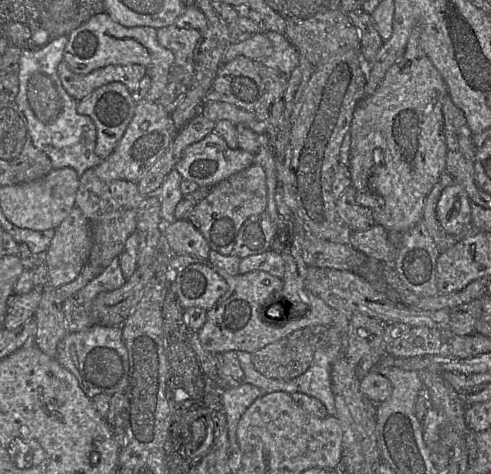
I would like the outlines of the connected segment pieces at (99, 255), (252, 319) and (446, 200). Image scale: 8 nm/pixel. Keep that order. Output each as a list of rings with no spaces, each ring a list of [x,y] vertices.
[[[94,168],[87,169],[79,177],[75,206],[89,222],[92,245],[89,257],[79,275],[70,283],[54,290],[54,302],[58,305],[82,289],[122,252],[127,238],[136,231],[137,212],[145,201],[137,188],[137,182],[127,180],[104,181],[98,178]]]
[[[214,267],[214,271],[226,281],[228,291],[211,309],[206,311],[206,322],[197,331],[203,348],[212,354],[221,355],[228,351],[243,351],[252,354],[300,329],[333,325],[334,310],[322,299],[306,290],[303,294],[304,301],[301,300],[299,303],[307,305],[308,310],[305,315],[289,319],[289,321],[275,318],[269,320],[263,316],[262,311],[267,304],[276,302],[280,296],[285,296],[281,279],[264,271],[253,271],[236,276],[231,276],[217,267]]]
[[[453,183],[443,190],[437,203],[436,216],[443,230],[450,235],[472,227],[471,200],[460,184]]]

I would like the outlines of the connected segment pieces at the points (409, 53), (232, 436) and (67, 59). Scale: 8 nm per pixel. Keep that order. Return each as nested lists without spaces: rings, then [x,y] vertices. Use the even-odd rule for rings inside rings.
[[[414,28],[403,57],[386,73],[380,86],[357,104],[350,127],[349,171],[356,190],[355,201],[368,208],[374,222],[388,233],[405,233],[422,221],[425,200],[446,172],[446,140],[443,103],[448,97],[446,83],[421,47],[421,30]]]
[[[247,383],[221,390],[221,402],[227,421],[229,453],[240,451],[236,437],[238,422],[249,406],[262,395],[264,393],[261,389]]]
[[[106,12],[93,15],[68,35],[63,60],[75,74],[88,74],[105,66],[139,64],[145,67],[151,86],[145,99],[157,102],[169,83],[168,75],[175,57],[157,40],[157,29],[148,26],[125,27]]]

